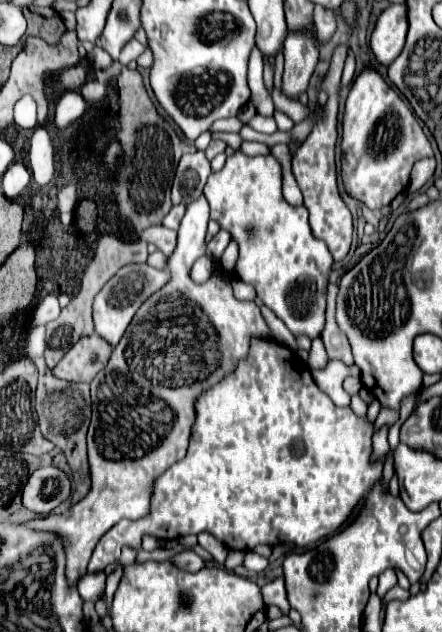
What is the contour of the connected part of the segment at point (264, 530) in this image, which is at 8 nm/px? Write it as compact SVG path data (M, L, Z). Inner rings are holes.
M256 338L252 342L252 348L250 348L248 356L244 360L240 360L240 364L234 368L234 372L224 376L224 380L220 384L214 384L212 388L208 388L208 392L204 396L200 396L200 400L196 400L196 420L194 420L194 426L192 426L188 452L186 452L184 460L172 464L172 468L168 468L164 474L160 474L160 478L154 480L148 516L144 516L140 520L122 520L120 524L112 526L100 538L100 542L96 544L96 548L92 552L92 558L88 562L88 572L106 570L106 566L110 566L112 562L116 562L120 558L120 552L122 552L124 546L140 550L140 544L142 544L144 536L154 536L158 540L176 540L176 538L182 538L182 536L188 536L188 534L196 534L198 536L200 532L210 532L228 550L242 550L242 552L246 548L252 550L258 544L276 546L276 544L284 544L284 542L294 542L296 546L310 546L310 544L314 544L314 542L318 542L322 538L328 538L332 532L336 532L342 526L342 522L348 518L348 514L358 504L358 500L368 492L368 488L376 480L382 478L384 460L380 460L380 462L372 462L370 460L372 434L374 434L374 426L366 418L358 418L350 408L334 406L334 402L316 386L316 382L312 380L310 368L298 358L298 354L294 350L290 350L288 346L280 346L274 340ZM298 446L302 446L300 454L296 452Z

